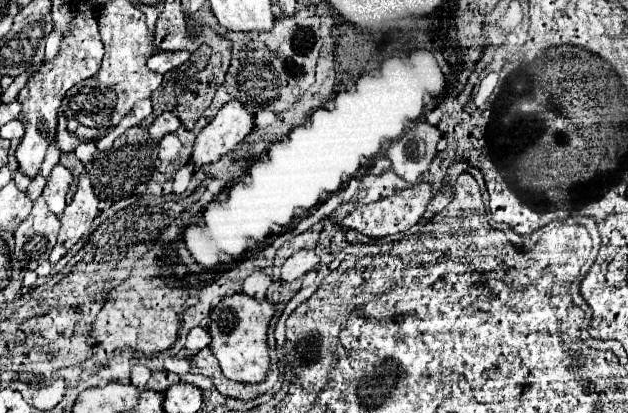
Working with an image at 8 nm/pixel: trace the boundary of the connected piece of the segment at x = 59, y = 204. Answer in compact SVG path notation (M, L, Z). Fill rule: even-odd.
M57 165L53 171L51 171L51 177L45 185L45 199L47 199L47 205L49 205L49 211L55 213L57 217L63 213L65 209L65 199L67 199L67 191L73 183L73 175L69 169L65 169L63 165Z

